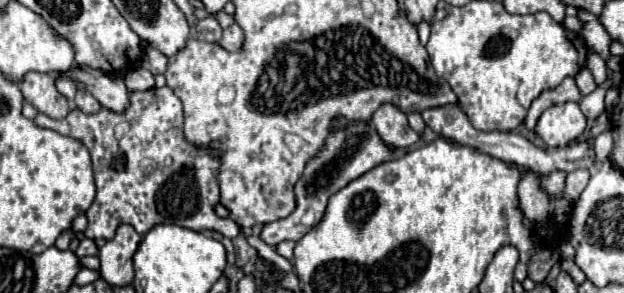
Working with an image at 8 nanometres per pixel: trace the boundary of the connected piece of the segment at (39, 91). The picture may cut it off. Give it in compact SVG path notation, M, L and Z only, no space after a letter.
M26 73L24 77L24 87L20 81L20 91L24 99L34 105L40 113L52 117L52 119L64 119L70 111L68 101L64 95L56 91L56 83L48 73Z

